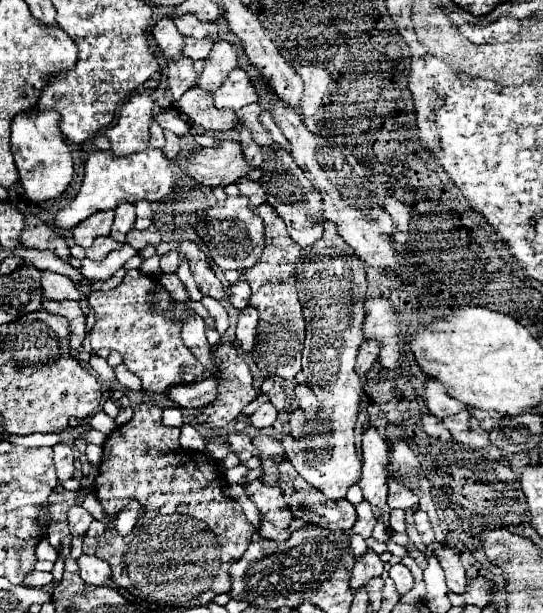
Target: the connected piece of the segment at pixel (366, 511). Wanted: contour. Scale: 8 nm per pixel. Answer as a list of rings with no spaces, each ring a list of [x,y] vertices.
[[[362,501],[360,505],[356,505],[356,515],[358,515],[358,521],[352,525],[352,529],[346,531],[346,535],[348,535],[348,537],[352,537],[352,535],[360,535],[360,537],[368,539],[368,537],[372,535],[374,525],[376,525],[376,519],[374,519],[370,507]]]

